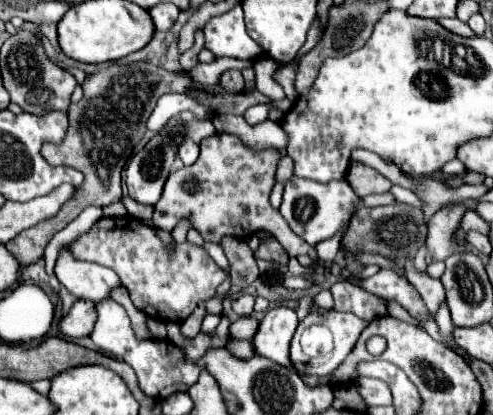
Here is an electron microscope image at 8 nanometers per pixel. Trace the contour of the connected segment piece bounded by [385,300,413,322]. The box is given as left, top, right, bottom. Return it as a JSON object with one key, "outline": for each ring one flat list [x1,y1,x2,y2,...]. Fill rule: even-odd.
{"outline":[[385,300,385,308,387,308,387,316,401,318,401,320,405,320,405,322,413,322,413,320,409,318,409,312,407,312,401,304,397,304,395,300]]}

